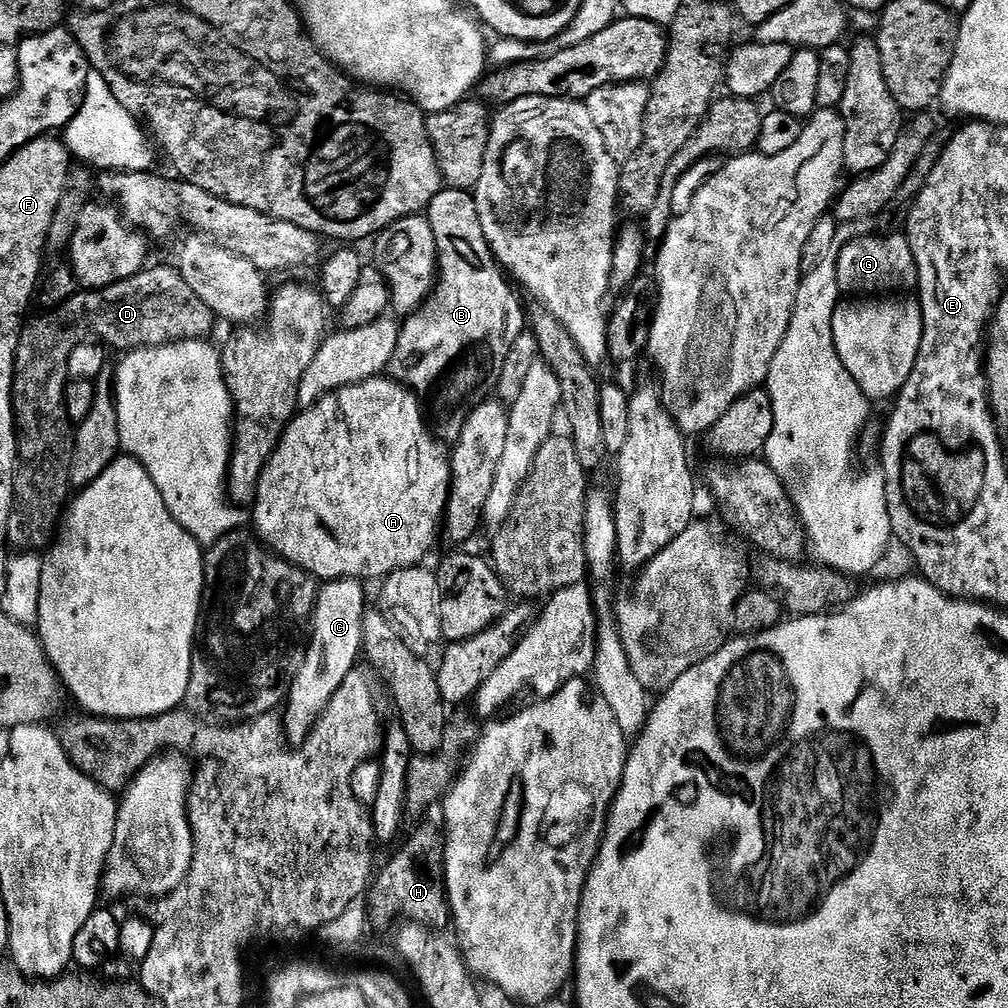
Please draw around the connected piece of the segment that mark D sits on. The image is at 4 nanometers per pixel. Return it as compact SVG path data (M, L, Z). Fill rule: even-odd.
M164 264L157 268L152 267L145 267L137 276L105 288L82 290L60 308L45 311L40 314L44 316L37 320L29 319L23 325L16 379L12 386L12 399L18 421L19 460L16 502L12 505L12 517L8 523L8 543L13 549L23 550L28 554L40 554L51 548L70 500L68 492L70 493L76 434L66 410L66 390L70 383L68 367L74 350L89 342L99 342L109 349L117 348L120 354L135 352L139 348L161 348L164 344L211 337L212 327L218 324L218 317L210 310L210 306L206 306L206 302L202 302L202 298L198 298L198 294L194 294L194 290L190 290L179 267L167 268Z

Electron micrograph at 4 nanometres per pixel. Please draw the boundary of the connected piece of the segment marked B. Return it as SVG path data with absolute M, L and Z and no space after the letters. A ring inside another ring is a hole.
M445 187L432 199L426 215L432 223L436 239L438 279L424 307L403 321L400 348L412 348L408 352L408 364L412 368L448 368L448 381L436 392L432 412L430 408L430 420L434 425L435 435L441 441L456 442L472 412L478 410L478 406L482 406L499 389L500 375L504 373L508 355L526 330L526 308L524 312L516 297L517 289L510 283L509 277L496 260L496 255L490 250L486 234L482 234L478 206L467 191Z

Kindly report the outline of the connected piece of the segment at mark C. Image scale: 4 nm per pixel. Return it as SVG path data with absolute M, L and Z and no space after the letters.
M330 580L317 593L308 659L288 690L286 707L282 712L284 734L293 746L299 746L307 740L342 682L346 682L346 678L357 671L356 663L362 660L362 622L366 611L363 587L365 585L360 580Z

